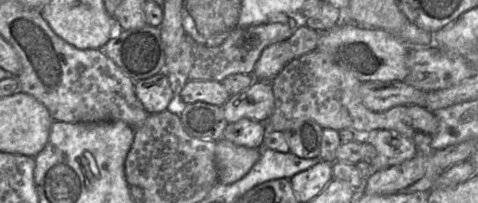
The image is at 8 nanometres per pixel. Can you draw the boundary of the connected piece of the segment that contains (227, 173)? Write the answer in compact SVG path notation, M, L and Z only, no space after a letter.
M224 138L216 141L215 157L218 182L231 184L244 177L258 161L259 148L236 145Z

